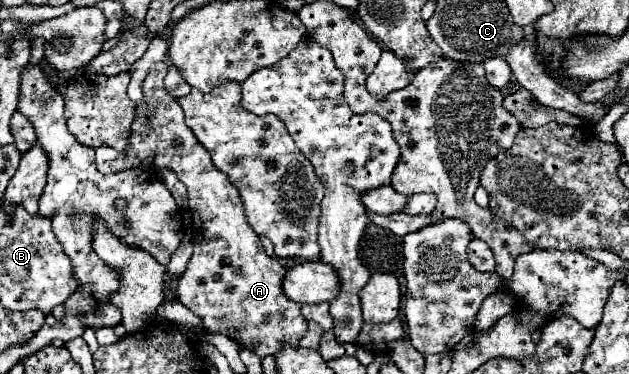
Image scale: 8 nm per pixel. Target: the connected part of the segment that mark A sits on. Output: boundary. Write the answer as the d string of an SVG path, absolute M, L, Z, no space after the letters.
M151 66L143 82L143 100L135 104L129 148L125 152L107 146L97 148L97 170L113 174L140 168L158 174L167 168L187 186L189 210L193 214L195 252L181 276L181 288L177 286L177 300L201 318L205 332L223 334L235 340L241 348L245 346L253 350L259 358L277 354L281 342L299 346L299 338L307 330L307 320L301 314L301 304L291 302L283 294L281 284L285 268L279 260L265 254L259 236L245 218L237 188L213 166L209 152L185 126L181 106L165 92L165 74L167 66Z

